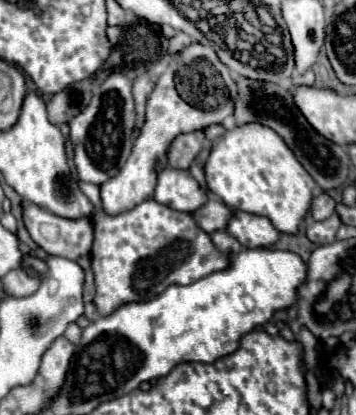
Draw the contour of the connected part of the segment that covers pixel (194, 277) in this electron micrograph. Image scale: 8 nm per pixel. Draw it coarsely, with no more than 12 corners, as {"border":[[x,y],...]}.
{"border":[[146,199],[108,215],[94,205],[100,317],[230,257],[190,213]]}

